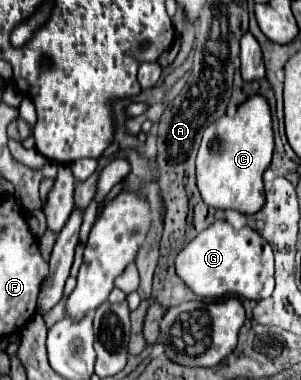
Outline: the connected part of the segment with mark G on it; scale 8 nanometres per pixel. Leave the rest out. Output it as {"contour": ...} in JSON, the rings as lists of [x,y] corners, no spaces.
{"contour":[[[217,220],[189,242],[177,254],[175,270],[201,300],[223,300],[229,296],[263,300],[273,294],[275,286],[271,246],[249,226],[235,230],[225,220]]]}

